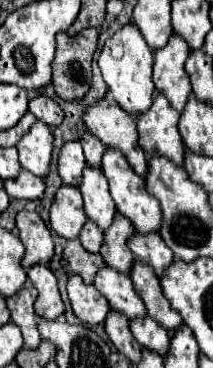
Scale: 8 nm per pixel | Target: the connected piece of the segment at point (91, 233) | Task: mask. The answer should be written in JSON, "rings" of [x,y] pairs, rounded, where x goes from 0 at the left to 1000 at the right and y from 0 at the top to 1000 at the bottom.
{"rings":[[[413,601],[376,633],[376,660],[394,666],[404,682],[432,682],[432,688],[460,688],[469,682],[469,666],[488,655],[488,633],[460,628],[460,611]]]}

